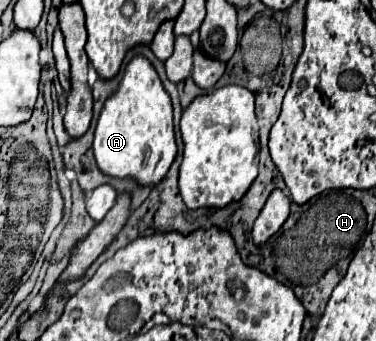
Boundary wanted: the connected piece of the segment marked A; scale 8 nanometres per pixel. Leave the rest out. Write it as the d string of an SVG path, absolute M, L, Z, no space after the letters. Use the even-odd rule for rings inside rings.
M136 56L126 68L118 92L106 100L100 114L94 138L96 166L106 176L132 178L140 186L152 188L166 178L176 152L170 96L152 64L144 56Z

